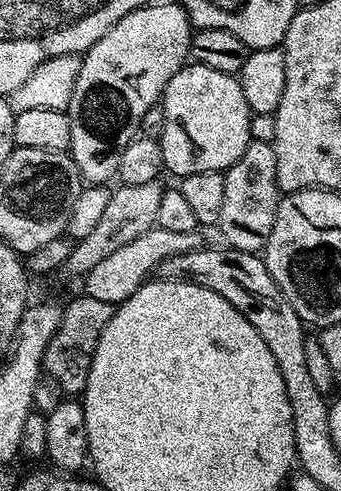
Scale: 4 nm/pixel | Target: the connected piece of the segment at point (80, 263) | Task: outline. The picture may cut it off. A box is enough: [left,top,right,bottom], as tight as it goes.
[62,180,165,278]

